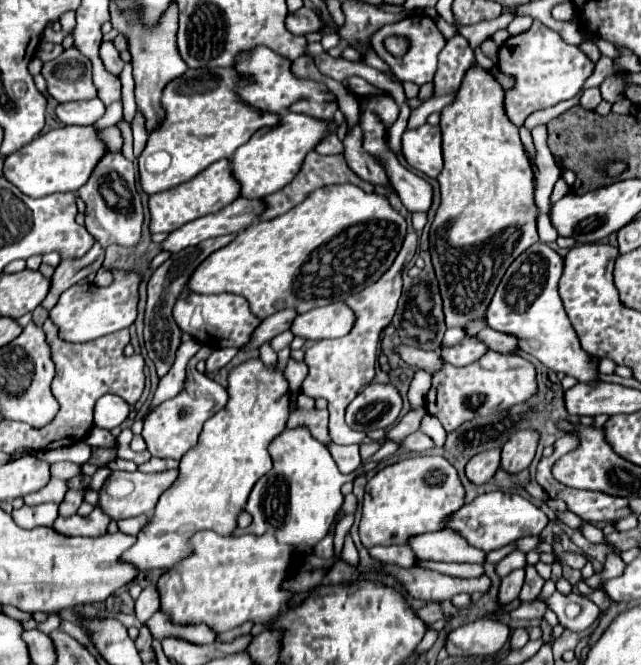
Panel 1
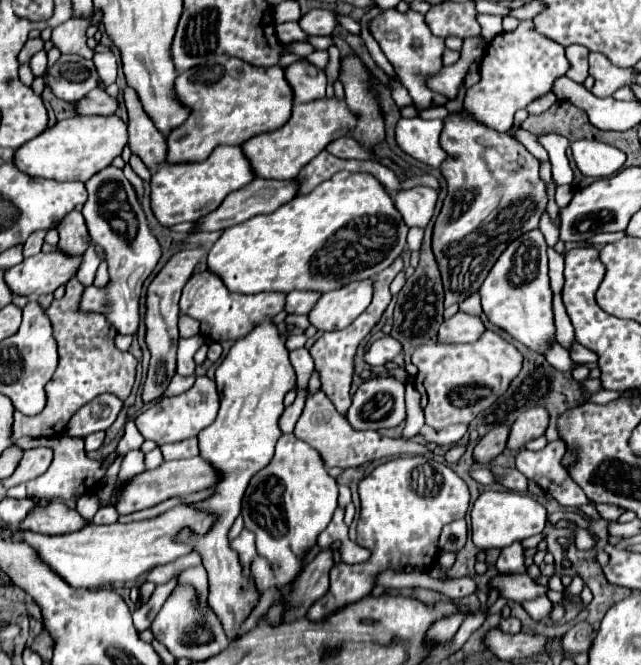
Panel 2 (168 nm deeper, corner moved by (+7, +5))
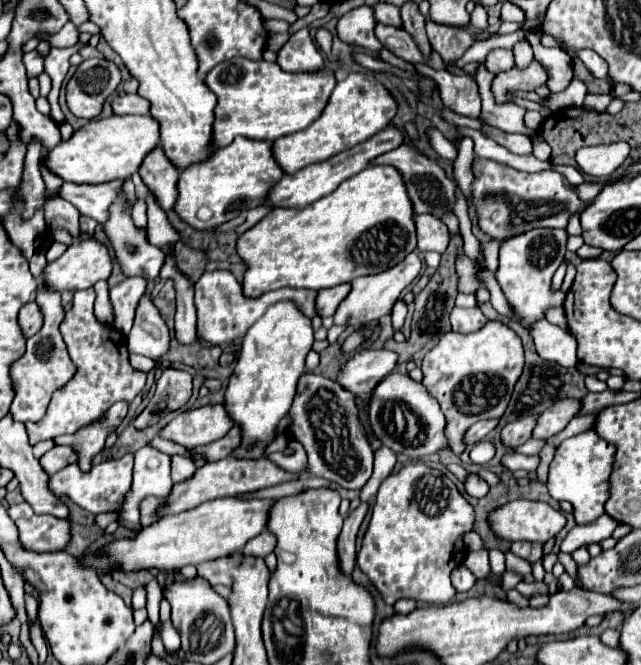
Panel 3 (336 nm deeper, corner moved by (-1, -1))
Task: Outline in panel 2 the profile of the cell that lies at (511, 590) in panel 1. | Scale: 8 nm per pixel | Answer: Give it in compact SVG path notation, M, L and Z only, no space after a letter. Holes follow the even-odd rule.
M513 542L511 546L501 550L501 556L497 560L499 574L519 574L525 572L523 566L523 548L519 542Z

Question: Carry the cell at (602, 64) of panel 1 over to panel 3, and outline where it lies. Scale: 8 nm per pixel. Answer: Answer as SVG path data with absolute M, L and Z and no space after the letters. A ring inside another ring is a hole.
M552 165L552 169L561 172L563 176L567 178L569 183L573 185L579 185L585 182L583 174L581 174L576 168L566 165Z

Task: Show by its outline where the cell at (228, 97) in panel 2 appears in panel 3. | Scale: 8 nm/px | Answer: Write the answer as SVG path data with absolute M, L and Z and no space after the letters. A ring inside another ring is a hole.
M235 56L223 64L217 64L205 78L205 84L217 94L219 102L215 108L213 124L213 146L223 148L233 138L245 136L253 140L277 140L281 136L299 132L313 124L329 102L329 96L337 84L335 72L283 72L279 64L265 60L247 60Z

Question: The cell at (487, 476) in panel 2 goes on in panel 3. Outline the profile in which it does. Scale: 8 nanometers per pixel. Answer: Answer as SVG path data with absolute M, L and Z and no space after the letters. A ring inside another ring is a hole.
M471 474L469 478L467 478L467 482L465 482L465 490L467 490L467 494L469 496L473 496L473 498L483 498L487 492L489 492L489 484L485 482L485 480L481 480L479 476L475 476L475 474Z

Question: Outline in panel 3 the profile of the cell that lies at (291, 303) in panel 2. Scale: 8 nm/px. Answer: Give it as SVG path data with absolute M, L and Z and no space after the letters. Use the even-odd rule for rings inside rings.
M339 284L339 286L333 286L333 288L319 290L319 294L317 294L319 316L333 316L335 310L339 308L339 304L347 298L349 290L351 290L351 284Z

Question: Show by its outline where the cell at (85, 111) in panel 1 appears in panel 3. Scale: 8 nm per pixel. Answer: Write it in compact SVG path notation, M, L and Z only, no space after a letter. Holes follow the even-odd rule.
M121 94L113 100L115 114L149 114L149 100L139 94Z

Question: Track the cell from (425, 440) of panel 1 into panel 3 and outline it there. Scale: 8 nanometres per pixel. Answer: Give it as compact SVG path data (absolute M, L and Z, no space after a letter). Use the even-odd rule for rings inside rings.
M493 418L493 420L483 420L483 422L477 422L477 424L473 424L471 426L471 430L467 430L467 436L465 436L465 440L467 440L467 444L471 446L471 444L475 444L475 442L481 442L495 426L499 424L499 418Z

